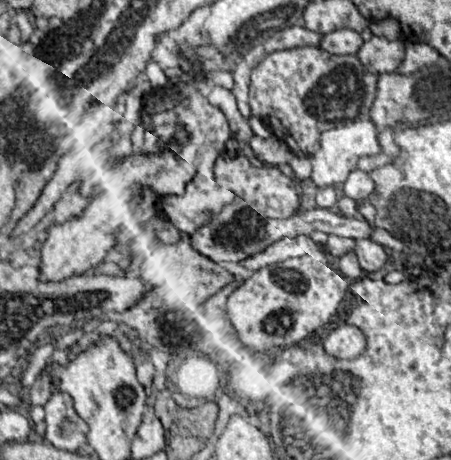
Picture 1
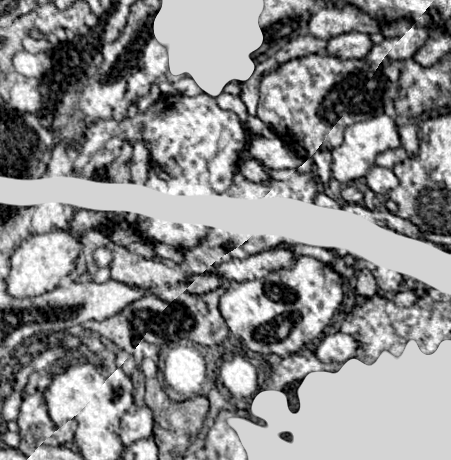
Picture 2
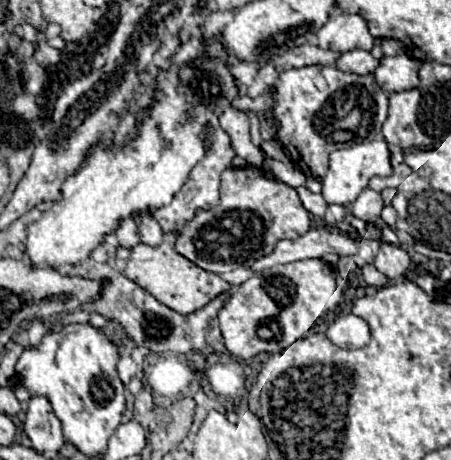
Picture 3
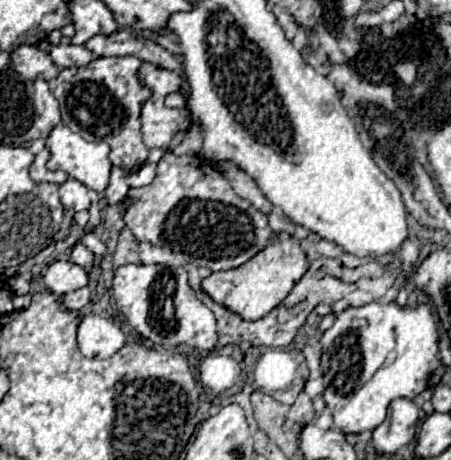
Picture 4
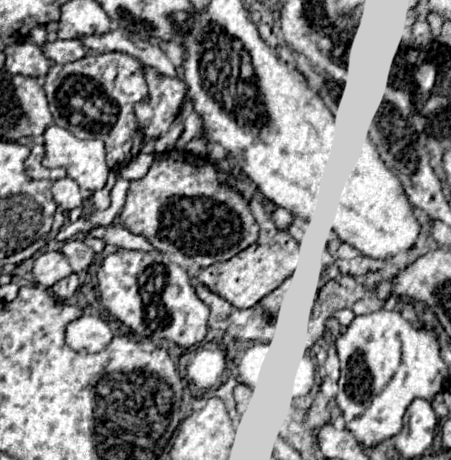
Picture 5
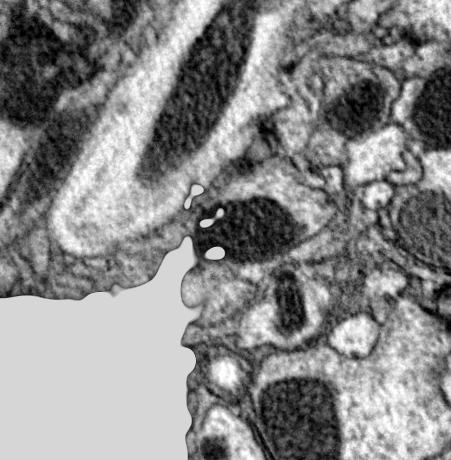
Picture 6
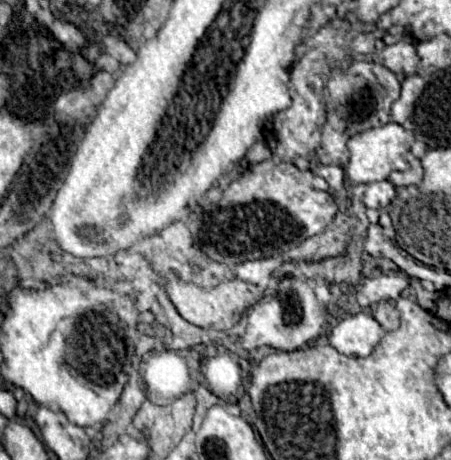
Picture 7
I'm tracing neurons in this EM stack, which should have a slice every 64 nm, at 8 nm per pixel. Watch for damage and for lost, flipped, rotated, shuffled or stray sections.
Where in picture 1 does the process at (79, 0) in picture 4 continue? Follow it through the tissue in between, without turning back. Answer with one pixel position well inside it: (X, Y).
(326, 14)

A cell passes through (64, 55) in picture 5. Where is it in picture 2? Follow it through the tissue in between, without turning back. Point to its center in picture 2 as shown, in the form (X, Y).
(354, 45)

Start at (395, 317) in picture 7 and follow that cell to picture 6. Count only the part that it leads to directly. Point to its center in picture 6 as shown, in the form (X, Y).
(381, 310)

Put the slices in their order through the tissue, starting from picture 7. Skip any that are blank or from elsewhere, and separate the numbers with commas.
7, 6, 4, 5, 3, 1, 2

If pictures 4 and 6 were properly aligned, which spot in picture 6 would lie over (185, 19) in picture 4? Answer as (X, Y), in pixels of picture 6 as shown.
(265, 19)

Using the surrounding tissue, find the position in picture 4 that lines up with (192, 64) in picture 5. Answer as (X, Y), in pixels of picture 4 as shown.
(206, 69)

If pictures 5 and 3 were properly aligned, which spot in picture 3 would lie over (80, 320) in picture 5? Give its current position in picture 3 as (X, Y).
(361, 317)

